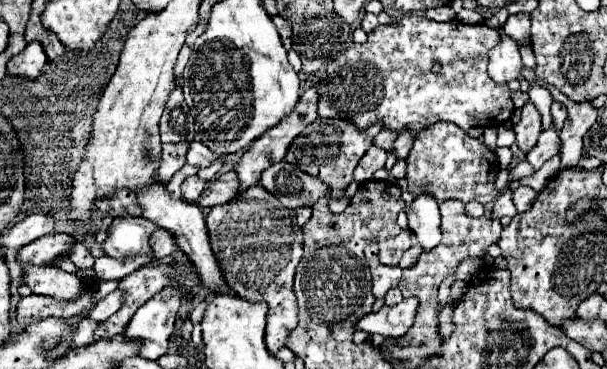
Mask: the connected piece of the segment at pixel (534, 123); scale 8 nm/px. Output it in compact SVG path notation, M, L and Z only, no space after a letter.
M526 102L522 108L522 118L514 126L516 144L522 148L522 152L528 152L536 144L536 140L540 136L540 120L542 120L542 116L540 116L538 108L532 102Z

